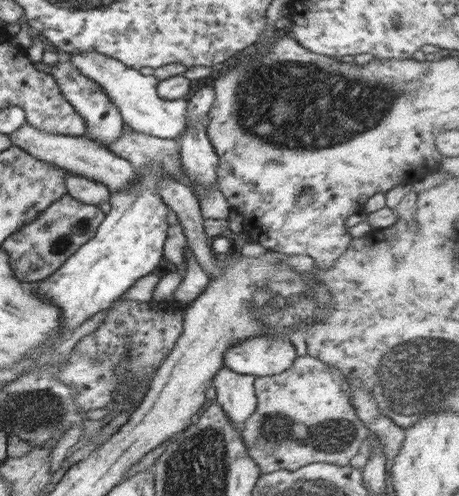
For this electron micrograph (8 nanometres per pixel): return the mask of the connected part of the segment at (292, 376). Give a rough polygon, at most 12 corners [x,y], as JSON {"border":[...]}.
{"border":[[310,355],[255,377],[241,436],[262,475],[346,466],[370,430]]}

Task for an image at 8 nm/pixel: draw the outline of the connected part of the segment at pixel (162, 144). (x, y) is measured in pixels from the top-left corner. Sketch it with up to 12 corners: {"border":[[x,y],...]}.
{"border":[[133,130],[106,147],[138,170],[187,178],[175,139]]}

